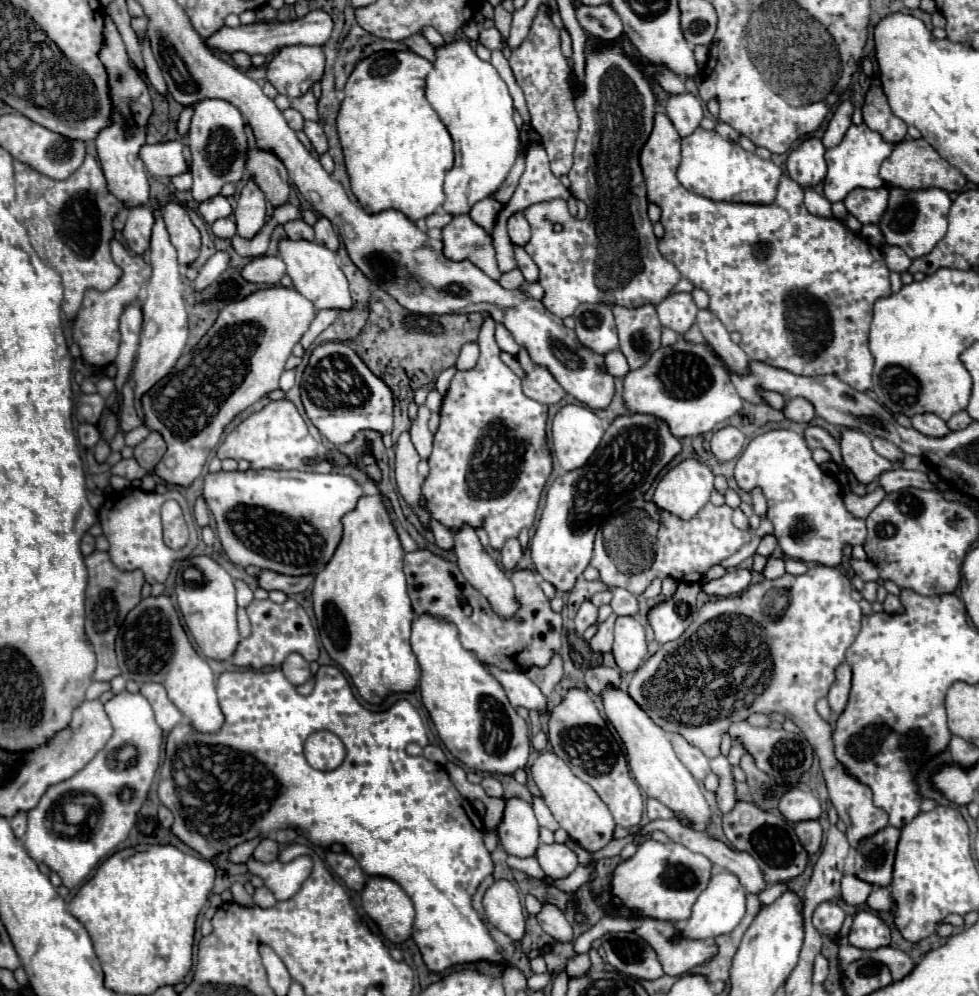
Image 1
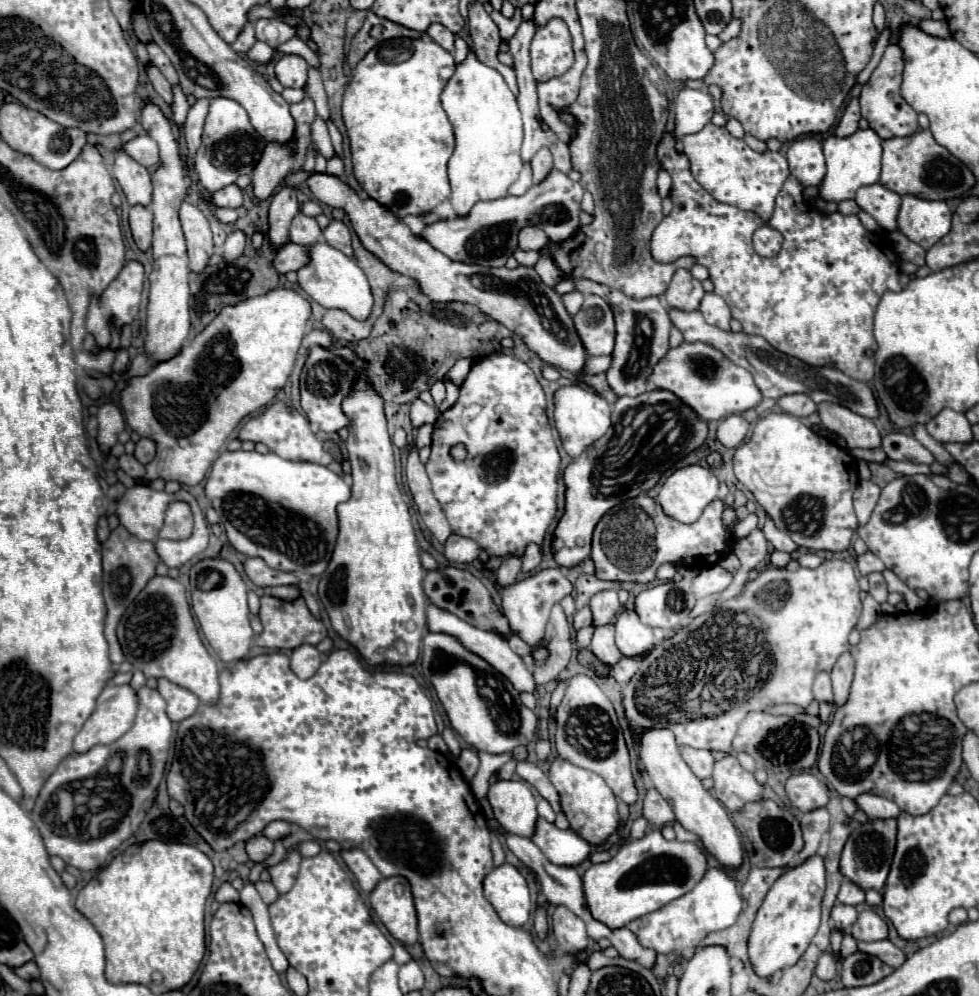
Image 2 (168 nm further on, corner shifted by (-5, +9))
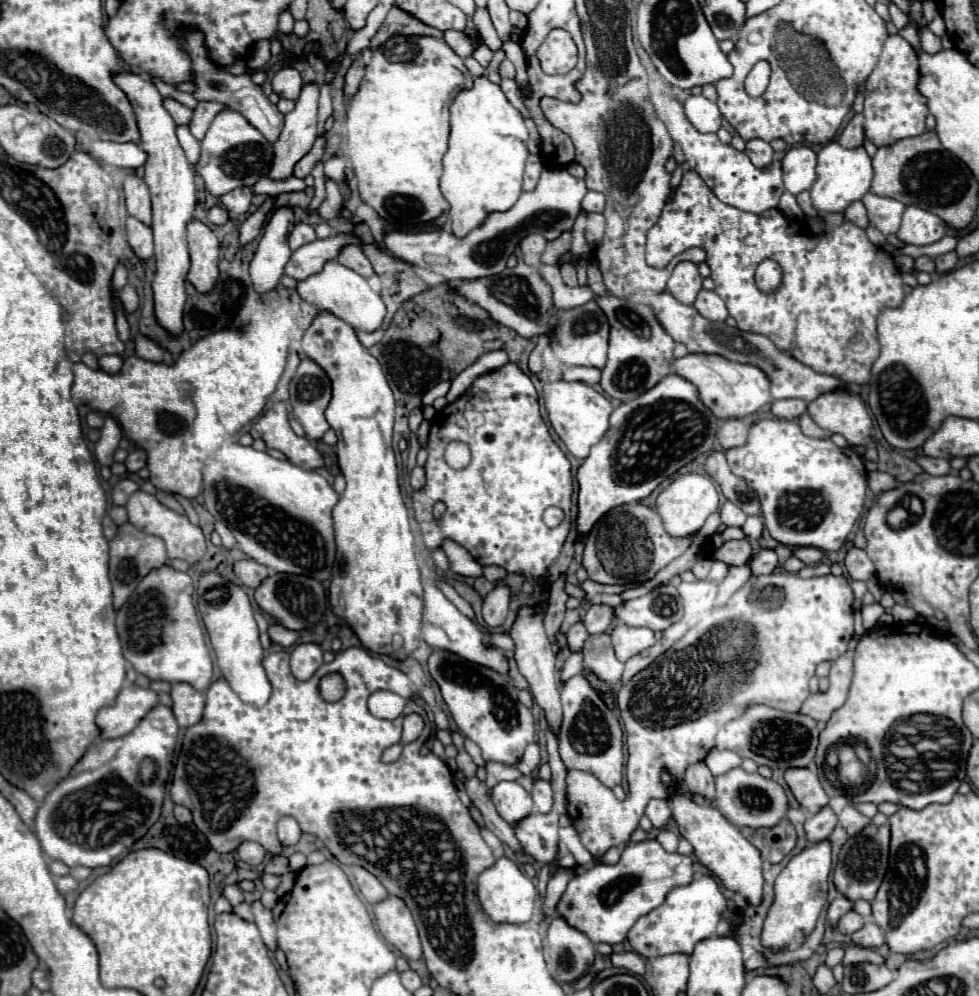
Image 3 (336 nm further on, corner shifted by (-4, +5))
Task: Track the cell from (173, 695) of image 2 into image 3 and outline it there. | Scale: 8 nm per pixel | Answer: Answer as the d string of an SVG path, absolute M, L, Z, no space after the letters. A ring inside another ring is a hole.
M174 683L170 691L174 699L174 717L180 727L192 727L202 719L204 711L204 695L190 687L188 683Z

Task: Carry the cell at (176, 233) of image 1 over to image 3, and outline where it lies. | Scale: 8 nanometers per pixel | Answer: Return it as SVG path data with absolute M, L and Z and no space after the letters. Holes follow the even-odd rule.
M192 221L188 227L188 247L192 261L188 281L196 287L196 291L210 293L218 281L220 243L204 223Z

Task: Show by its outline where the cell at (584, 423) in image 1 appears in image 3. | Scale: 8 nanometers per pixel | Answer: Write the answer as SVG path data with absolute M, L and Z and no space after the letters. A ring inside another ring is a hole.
M554 381L544 385L544 407L548 411L548 421L558 433L558 437L564 441L568 451L578 457L586 459L590 453L590 447L602 439L602 435L608 431L608 419L612 413L612 403L592 389L590 385L582 381Z

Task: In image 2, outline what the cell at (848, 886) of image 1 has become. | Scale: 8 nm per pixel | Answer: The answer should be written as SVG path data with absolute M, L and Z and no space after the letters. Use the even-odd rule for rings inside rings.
M845 879L837 899L839 899L841 903L845 903L845 905L859 905L859 903L865 901L865 891L863 891L859 885L855 885L853 881Z

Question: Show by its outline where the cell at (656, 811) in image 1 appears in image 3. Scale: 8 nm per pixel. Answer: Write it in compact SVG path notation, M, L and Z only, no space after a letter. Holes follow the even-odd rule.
M652 799L652 801L648 803L648 807L646 807L646 815L648 815L648 819L652 821L652 825L654 825L656 829L662 829L662 827L668 825L672 811L670 811L668 801Z

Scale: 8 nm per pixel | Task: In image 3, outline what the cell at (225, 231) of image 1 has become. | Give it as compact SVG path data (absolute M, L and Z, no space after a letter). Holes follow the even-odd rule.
M214 205L214 207L208 211L208 221L214 223L214 225L224 225L224 223L228 221L228 211L226 211L226 207Z

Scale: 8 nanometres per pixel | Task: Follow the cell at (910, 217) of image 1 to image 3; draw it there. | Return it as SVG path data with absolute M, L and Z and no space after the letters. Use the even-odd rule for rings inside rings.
M906 207L902 217L902 227L896 237L910 245L930 245L946 235L946 223L938 215L928 213L920 207Z

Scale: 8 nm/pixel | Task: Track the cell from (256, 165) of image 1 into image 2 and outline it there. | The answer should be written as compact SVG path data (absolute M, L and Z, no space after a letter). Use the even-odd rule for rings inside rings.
M281 187L269 207L269 239L273 247L279 247L289 237L289 223L299 213L299 203L293 187Z

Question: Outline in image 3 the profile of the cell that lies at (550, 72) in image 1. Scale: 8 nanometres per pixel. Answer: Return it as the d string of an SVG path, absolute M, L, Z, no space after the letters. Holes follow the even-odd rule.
M554 29L538 49L538 59L542 65L542 71L548 75L556 73L568 73L576 65L576 47L570 39L568 31Z

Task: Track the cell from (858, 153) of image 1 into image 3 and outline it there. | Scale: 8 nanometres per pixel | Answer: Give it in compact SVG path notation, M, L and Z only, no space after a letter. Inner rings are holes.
M838 141L826 143L818 151L818 165L816 165L816 181L810 189L812 205L818 211L826 213L844 213L846 207L858 199L862 199L870 191L872 181L872 163L864 147L846 149Z

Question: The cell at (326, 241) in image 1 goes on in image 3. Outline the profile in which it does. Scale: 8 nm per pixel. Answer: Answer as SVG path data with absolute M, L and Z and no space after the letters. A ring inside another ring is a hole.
M346 247L346 251L342 251L342 255L338 255L338 263L352 269L352 271L356 271L358 275L362 275L366 279L376 275L370 261L368 261L368 257L364 255L364 251L360 247Z

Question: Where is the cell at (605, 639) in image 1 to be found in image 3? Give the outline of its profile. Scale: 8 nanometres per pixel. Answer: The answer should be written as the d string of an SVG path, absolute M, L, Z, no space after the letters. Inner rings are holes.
M608 633L590 635L586 639L586 647L582 649L582 655L586 669L592 671L598 679L606 683L616 683L622 679L624 663L616 659Z

